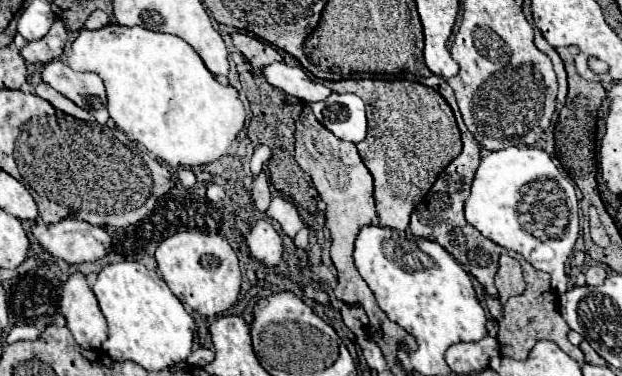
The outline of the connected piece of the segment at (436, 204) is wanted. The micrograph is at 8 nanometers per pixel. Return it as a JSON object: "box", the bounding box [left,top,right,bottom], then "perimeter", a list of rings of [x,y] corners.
{"box":[410,76,508,294],"perimeter":[[[430,76],[424,80],[426,86],[430,88],[436,88],[444,98],[446,102],[450,104],[450,108],[454,110],[454,116],[456,116],[456,122],[458,122],[458,128],[460,128],[460,134],[462,134],[462,152],[456,160],[450,162],[450,166],[438,176],[438,180],[434,182],[434,186],[430,188],[430,192],[426,194],[426,198],[414,208],[412,212],[412,220],[410,220],[410,232],[414,236],[420,236],[420,238],[428,238],[428,240],[434,240],[438,242],[446,252],[450,252],[454,256],[454,260],[462,262],[464,268],[482,284],[486,286],[486,290],[492,294],[492,286],[494,286],[494,274],[498,272],[498,258],[500,254],[508,252],[504,248],[500,248],[498,244],[492,244],[492,240],[484,238],[476,228],[472,228],[466,218],[464,218],[464,202],[466,198],[470,196],[470,186],[472,186],[472,178],[478,170],[478,164],[480,164],[480,146],[476,144],[474,136],[468,132],[468,128],[464,126],[462,122],[462,116],[460,116],[460,110],[456,106],[456,100],[454,100],[454,92],[452,88],[446,84],[446,80],[442,76]]]}

